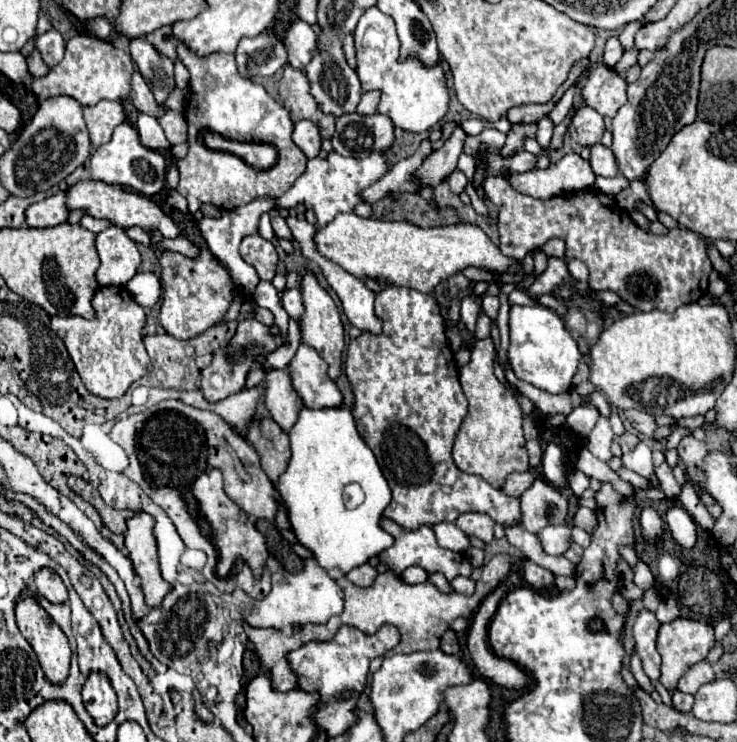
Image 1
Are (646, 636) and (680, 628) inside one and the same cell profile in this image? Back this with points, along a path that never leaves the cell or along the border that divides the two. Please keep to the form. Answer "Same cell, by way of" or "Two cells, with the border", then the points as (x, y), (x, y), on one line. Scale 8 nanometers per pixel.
Two cells, with the border (659, 681), (661, 676), (661, 656), (658, 652), (656, 642), (658, 630), (660, 629), (661, 624)

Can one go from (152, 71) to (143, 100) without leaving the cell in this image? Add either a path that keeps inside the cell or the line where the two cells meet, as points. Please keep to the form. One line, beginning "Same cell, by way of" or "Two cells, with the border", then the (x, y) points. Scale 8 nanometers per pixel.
Two cells, with the border (137, 71), (140, 71), (140, 74), (149, 84), (156, 102), (165, 105)

